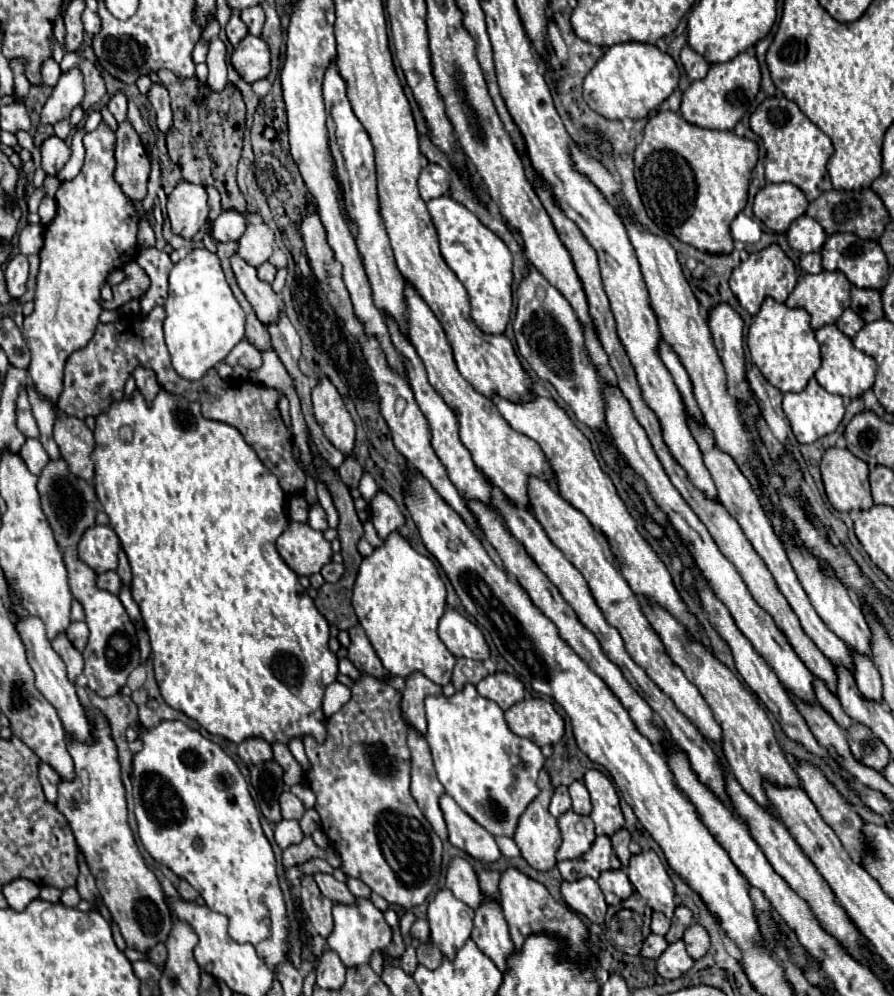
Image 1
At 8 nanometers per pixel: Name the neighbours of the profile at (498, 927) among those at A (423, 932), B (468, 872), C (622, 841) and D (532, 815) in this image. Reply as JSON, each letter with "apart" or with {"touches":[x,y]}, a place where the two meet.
{"A":"apart","B":{"touches":[481,902]},"C":"apart","D":"apart"}

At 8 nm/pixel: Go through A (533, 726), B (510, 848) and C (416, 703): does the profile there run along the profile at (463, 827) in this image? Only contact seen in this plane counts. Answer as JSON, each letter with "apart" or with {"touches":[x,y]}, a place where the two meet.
{"A":"apart","B":{"touches":[497,846]},"C":"apart"}

